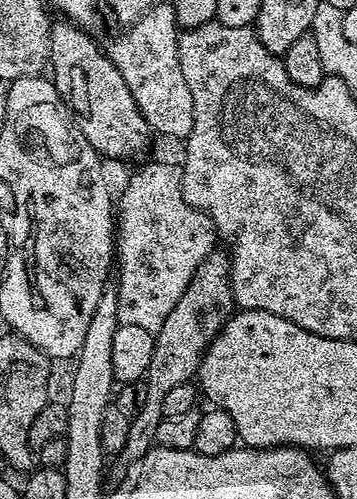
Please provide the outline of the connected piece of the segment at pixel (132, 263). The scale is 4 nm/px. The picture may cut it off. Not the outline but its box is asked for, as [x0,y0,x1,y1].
[117,161,217,334]

